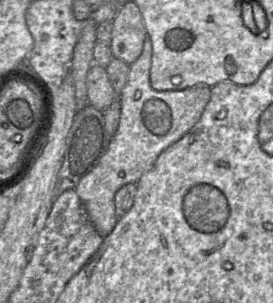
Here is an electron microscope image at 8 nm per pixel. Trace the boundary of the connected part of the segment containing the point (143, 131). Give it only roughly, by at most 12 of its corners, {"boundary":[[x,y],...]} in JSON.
{"boundary":[[152,42],[130,64],[119,127],[75,188],[103,238],[116,192],[137,183],[195,126],[206,84],[150,82]]}

